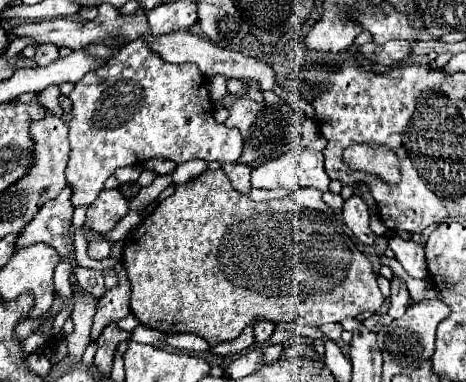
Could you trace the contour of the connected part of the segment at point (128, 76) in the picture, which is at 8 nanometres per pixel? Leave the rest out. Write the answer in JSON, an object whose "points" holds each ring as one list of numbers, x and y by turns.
{"points":[[144,38,128,42,106,64,88,72,72,90,72,122,70,122,70,162,66,168,66,180,72,188,72,204,92,204,104,182,120,166,140,164,152,158,172,160,182,164,186,160,218,160,236,162,242,152,242,136,236,128,216,124,212,120,212,102,204,76,194,64,170,64,162,60]]}

